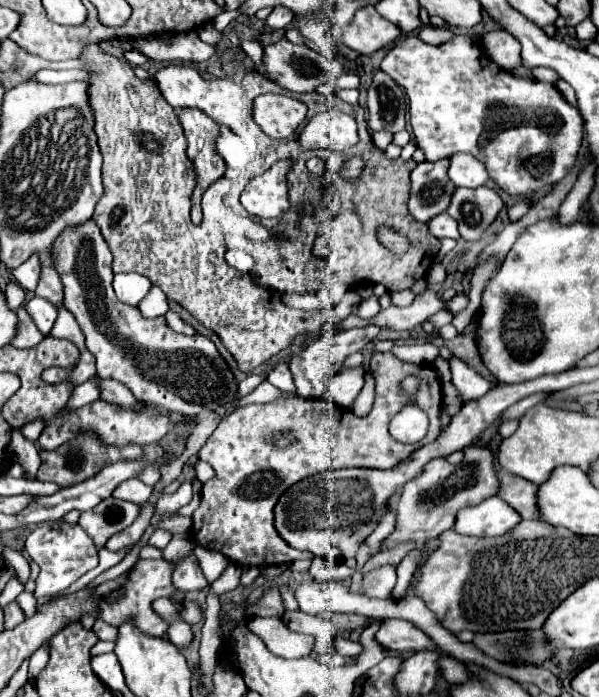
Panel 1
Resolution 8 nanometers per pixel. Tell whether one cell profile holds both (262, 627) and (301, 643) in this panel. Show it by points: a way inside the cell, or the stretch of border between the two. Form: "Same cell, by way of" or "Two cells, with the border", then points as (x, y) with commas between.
Same cell, by way of (282, 643)

